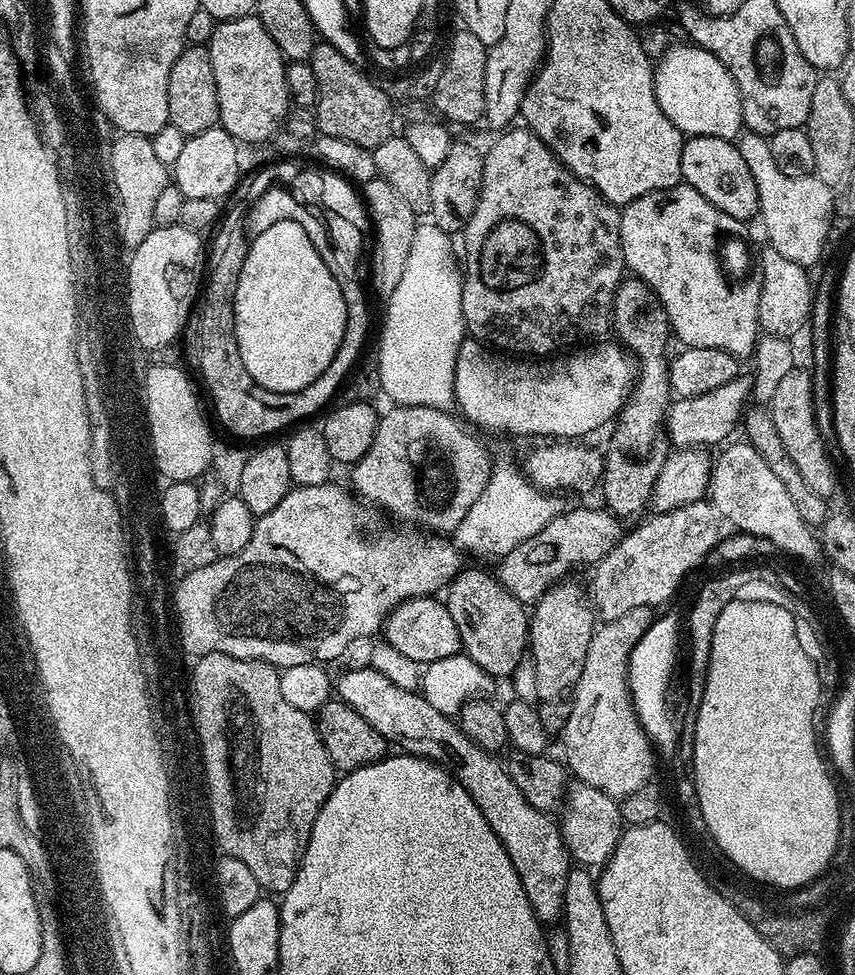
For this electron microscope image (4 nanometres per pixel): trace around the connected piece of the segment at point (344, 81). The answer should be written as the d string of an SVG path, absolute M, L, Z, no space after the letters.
M320 42L312 51L310 63L314 78L318 78L320 89L314 115L321 136L342 138L354 142L354 146L377 148L394 135L392 128L392 100L367 76L361 65L350 62L346 54L334 50L334 46Z

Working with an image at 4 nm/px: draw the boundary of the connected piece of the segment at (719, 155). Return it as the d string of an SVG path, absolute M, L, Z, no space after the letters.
M713 136L687 137L682 146L682 174L680 178L683 183L698 190L698 194L702 194L702 198L706 198L706 202L710 202L719 212L730 214L730 218L748 222L751 221L752 215L755 217L760 211L758 187L755 185L753 175L750 174L749 167L746 166L745 159L742 158L733 141Z

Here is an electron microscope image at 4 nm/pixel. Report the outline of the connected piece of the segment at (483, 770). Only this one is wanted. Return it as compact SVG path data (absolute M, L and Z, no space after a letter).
M370 666L363 667L352 668L349 672L342 673L340 677L337 675L334 680L335 695L354 710L358 710L358 714L362 714L362 718L366 718L366 722L370 722L370 726L374 726L374 730L378 730L378 734L382 734L385 740L393 745L401 744L404 747L401 749L407 755L421 756L424 760L433 760L435 764L450 766L454 779L467 790L470 798L474 798L478 810L482 810L486 822L490 822L490 830L498 834L506 854L510 854L510 862L520 875L522 890L526 890L526 898L530 898L530 906L541 925L552 926L548 924L554 923L555 920L557 923L564 914L566 878L570 867L568 848L560 833L559 823L555 819L552 821L553 817L549 813L535 809L511 780L505 765L500 760L496 761L497 757L493 753L475 744L460 729L459 723L453 717L439 713L434 706L430 706L430 702L419 691L398 686L390 682L386 674L378 674L378 670Z

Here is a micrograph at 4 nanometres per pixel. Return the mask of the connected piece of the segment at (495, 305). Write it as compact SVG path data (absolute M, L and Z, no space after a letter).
M527 126L509 127L501 131L500 136L488 152L483 153L484 169L482 170L482 186L480 201L470 214L468 225L462 229L464 236L464 260L462 256L462 314L467 335L491 346L504 354L523 354L528 358L548 358L561 350L583 345L585 342L596 342L609 335L612 327L612 303L616 297L616 287L625 279L626 265L620 241L621 209L606 198L602 198L592 185L578 179L569 168L564 167L556 155L549 150Z

